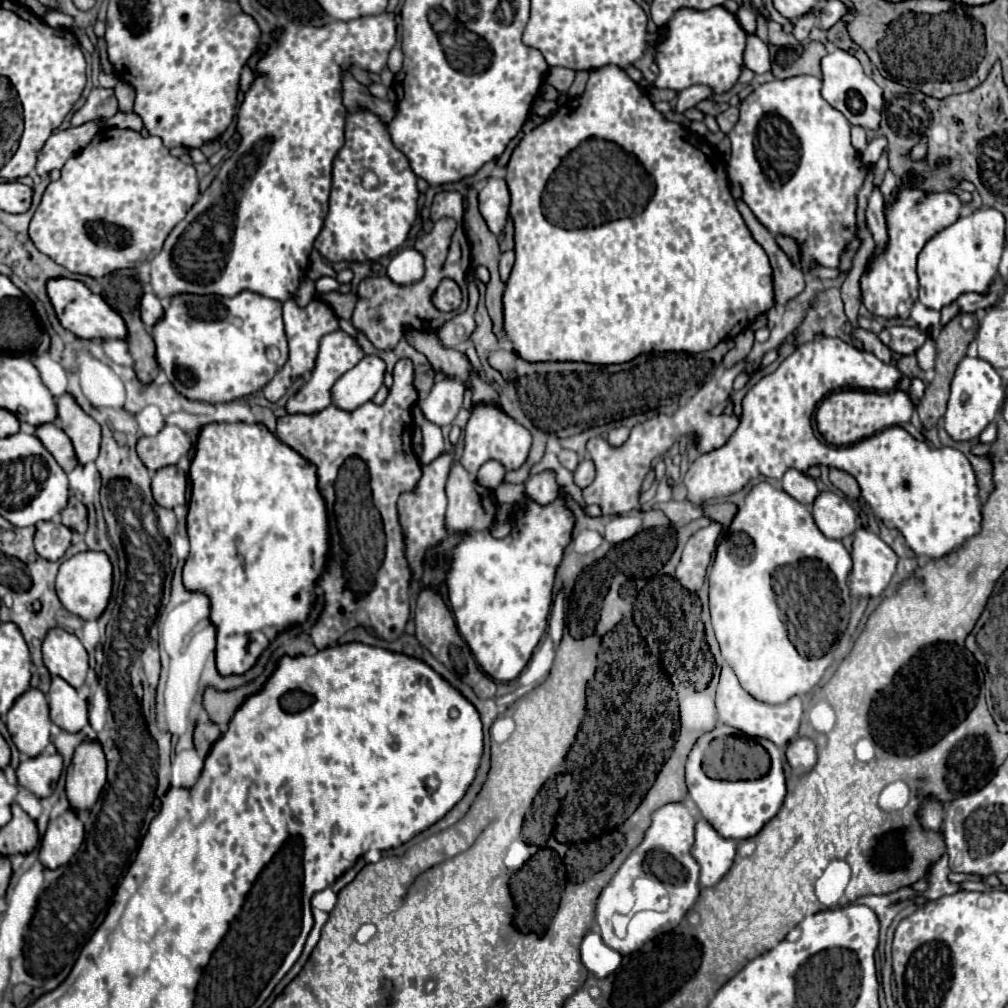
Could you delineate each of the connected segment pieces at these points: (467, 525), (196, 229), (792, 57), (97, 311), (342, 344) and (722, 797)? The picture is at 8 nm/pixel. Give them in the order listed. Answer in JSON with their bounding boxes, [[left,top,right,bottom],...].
[[446,462,496,532],[152,12,394,302],[768,40,826,78],[46,278,126,338],[286,328,364,414],[686,724,786,840]]

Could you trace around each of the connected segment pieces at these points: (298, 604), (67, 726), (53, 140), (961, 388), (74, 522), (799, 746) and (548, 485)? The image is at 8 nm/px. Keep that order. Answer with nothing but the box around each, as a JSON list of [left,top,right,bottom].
[[184,422,326,674],[46,676,88,732],[36,122,98,176],[944,358,1006,440],[62,498,88,534],[786,738,816,774],[526,470,560,504]]

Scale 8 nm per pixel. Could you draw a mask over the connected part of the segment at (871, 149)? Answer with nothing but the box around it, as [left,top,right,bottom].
[862,136,886,166]

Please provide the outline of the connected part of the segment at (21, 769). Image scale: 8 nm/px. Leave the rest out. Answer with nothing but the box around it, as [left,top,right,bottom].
[18,756,62,798]

